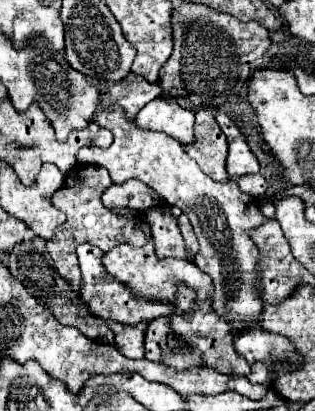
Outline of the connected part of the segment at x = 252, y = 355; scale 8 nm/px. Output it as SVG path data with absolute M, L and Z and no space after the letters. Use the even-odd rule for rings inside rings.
M260 326L244 330L234 338L236 354L240 354L252 368L248 380L254 384L270 384L272 376L268 370L270 360L274 358L294 358L294 346L284 336L264 332Z

